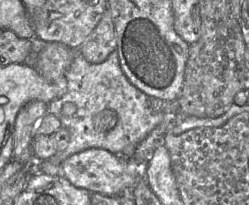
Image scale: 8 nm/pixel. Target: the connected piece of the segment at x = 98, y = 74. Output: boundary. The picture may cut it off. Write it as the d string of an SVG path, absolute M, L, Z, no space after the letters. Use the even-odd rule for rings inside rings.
M74 50L74 59L72 64L70 65L68 71L66 72L66 80L67 80L67 92L61 96L60 98L56 98L54 100L52 100L50 103L48 103L48 109L47 112L51 113L53 115L55 115L61 122L61 127L64 127L68 130L69 135L70 135L70 139L68 142L67 147L61 151L61 152L57 152L54 156L52 156L51 158L47 159L47 160L43 160L43 161L49 161L53 164L61 164L66 158L68 158L69 156L81 152L83 150L89 149L89 148L99 148L99 149L104 149L107 150L113 154L119 155L119 156L123 156L123 157L127 157L128 159L131 158L135 148L137 147L137 145L163 120L164 118L164 112L162 111L154 111L152 109L152 99L157 99L157 98L151 98L148 95L146 95L145 93L143 93L142 91L140 91L138 88L136 88L128 79L127 77L124 75L120 63L119 63L119 57L118 57L118 53L117 51L113 51L109 54L109 56L107 57L107 59L105 61L103 61L102 63L99 64L92 64L90 62L88 62L83 56L82 54L79 52L79 50ZM71 102L73 104L75 104L77 106L77 110L74 116L72 117L68 117L68 116L64 116L62 114L62 106L65 103ZM104 109L111 109L116 111L117 113L117 123L116 125L107 131L99 131L96 130L96 128L94 128L94 118L100 113L102 112Z

